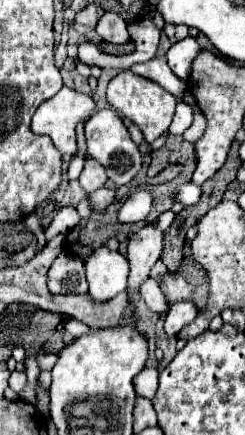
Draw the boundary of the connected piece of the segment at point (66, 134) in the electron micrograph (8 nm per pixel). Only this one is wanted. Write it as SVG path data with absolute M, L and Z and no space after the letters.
M64 86L56 96L38 106L32 118L32 130L36 130L38 136L50 136L64 156L72 156L76 152L76 126L92 112L92 96Z

